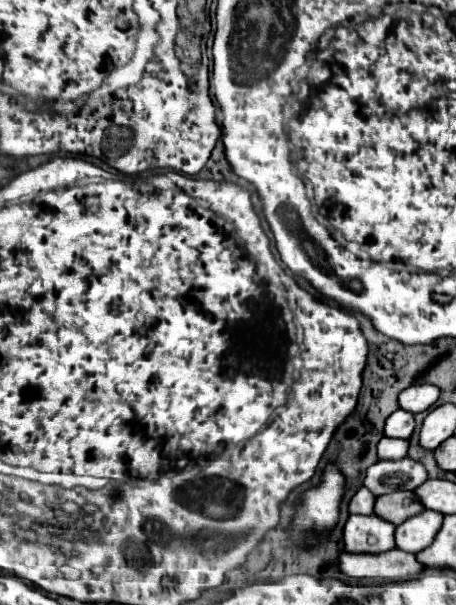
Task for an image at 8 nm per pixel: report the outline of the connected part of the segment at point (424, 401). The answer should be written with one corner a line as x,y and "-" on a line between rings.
414,384
400,392
398,404
400,410
406,410
410,414
418,414
428,410
438,400
438,388
430,384

